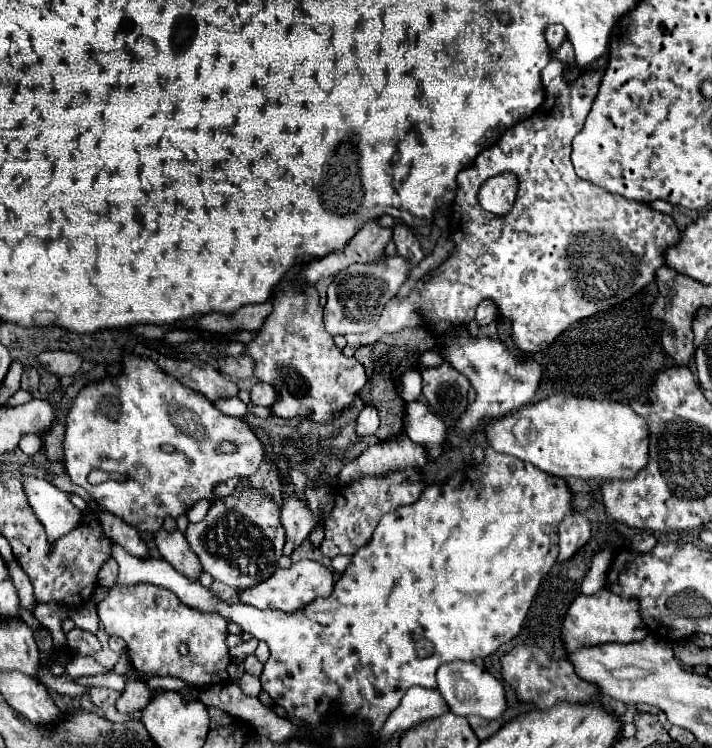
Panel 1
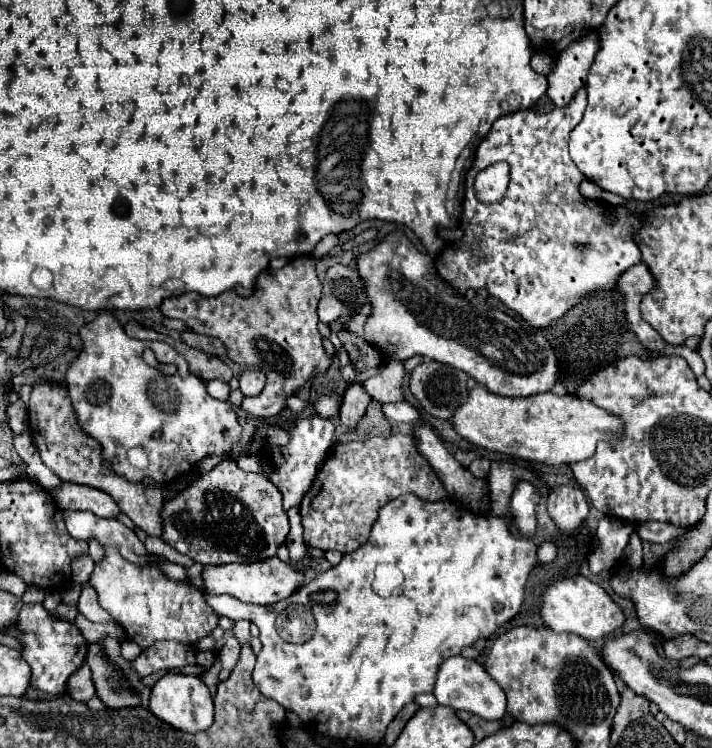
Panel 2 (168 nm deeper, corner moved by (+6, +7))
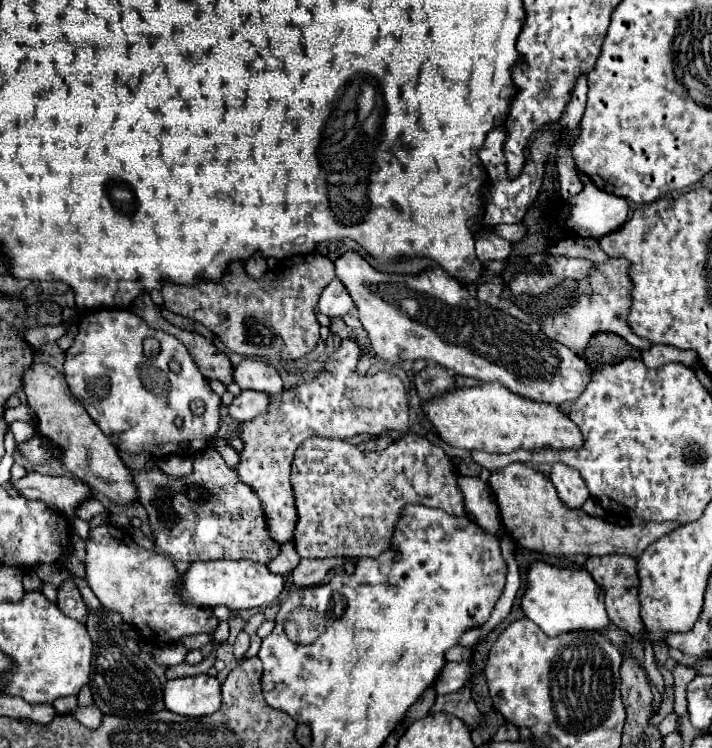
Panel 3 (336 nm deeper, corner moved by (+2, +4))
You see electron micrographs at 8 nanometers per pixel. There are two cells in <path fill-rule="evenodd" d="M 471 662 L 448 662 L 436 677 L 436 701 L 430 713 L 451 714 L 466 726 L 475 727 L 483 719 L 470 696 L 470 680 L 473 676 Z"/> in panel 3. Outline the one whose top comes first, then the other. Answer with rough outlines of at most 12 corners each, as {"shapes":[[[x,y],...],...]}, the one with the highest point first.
{"shapes":[[[448,662],[433,686],[437,695],[468,686],[471,662]],[[468,685],[437,695],[430,713],[451,714],[475,727],[478,711]]]}

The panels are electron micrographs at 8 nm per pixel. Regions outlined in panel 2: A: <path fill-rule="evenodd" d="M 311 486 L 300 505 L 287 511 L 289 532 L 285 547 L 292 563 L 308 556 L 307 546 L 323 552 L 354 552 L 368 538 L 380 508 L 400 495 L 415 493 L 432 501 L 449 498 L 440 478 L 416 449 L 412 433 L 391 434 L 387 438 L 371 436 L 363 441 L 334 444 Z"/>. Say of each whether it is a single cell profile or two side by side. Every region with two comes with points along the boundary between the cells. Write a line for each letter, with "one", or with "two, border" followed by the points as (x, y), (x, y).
A: two, border (299, 506), (302, 538), (307, 545)

